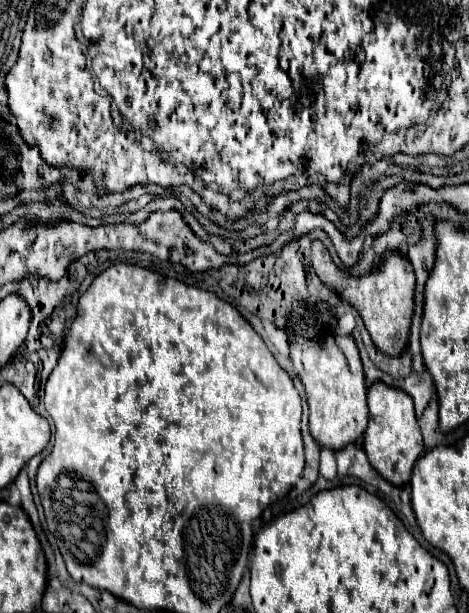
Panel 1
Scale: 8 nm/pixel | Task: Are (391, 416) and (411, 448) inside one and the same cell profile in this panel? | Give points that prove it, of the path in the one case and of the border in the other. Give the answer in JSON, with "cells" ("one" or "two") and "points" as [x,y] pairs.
{"cells":"one","points":[[412,439]]}

